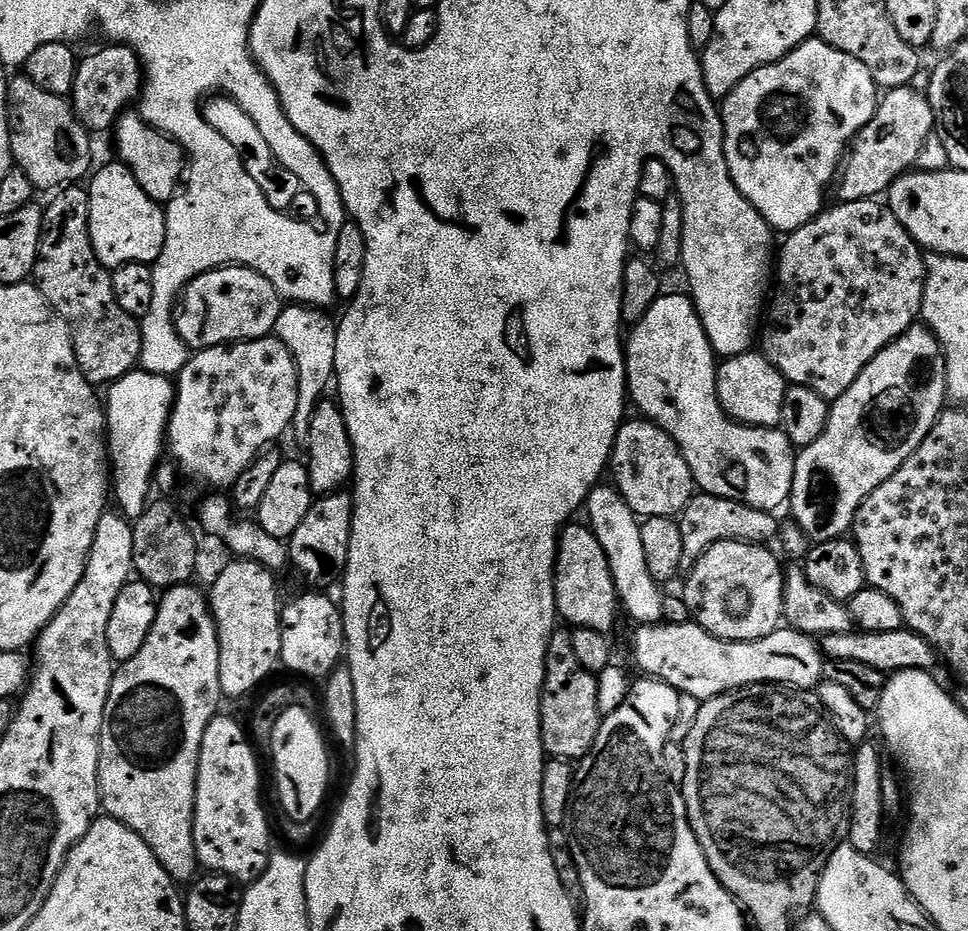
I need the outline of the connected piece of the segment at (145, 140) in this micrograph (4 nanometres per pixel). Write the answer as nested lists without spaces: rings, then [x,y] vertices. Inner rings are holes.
[[[129,110],[120,115],[114,125],[116,132],[116,152],[119,163],[125,164],[138,178],[138,186],[157,204],[164,206],[176,197],[186,176],[186,157],[184,147],[144,121],[139,111]]]

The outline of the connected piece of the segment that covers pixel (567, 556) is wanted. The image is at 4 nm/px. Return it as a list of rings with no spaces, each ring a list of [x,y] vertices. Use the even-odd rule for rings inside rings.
[[[569,522],[560,531],[556,555],[556,611],[573,629],[589,628],[611,633],[618,616],[618,597],[610,562],[587,523]]]

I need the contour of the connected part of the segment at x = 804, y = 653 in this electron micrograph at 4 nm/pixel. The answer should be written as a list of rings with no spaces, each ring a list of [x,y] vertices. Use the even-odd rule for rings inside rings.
[[[695,622],[641,624],[635,631],[632,660],[644,671],[641,673],[674,686],[681,694],[692,696],[698,702],[761,684],[816,690],[824,680],[826,657],[821,645],[805,632],[795,632],[787,626],[757,640],[719,640]]]

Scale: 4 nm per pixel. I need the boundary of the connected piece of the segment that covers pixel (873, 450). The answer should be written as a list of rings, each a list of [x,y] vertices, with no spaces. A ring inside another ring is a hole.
[[[917,322],[911,328],[905,330],[897,340],[890,342],[890,346],[886,346],[881,350],[868,363],[866,370],[862,370],[862,374],[858,374],[858,378],[850,386],[850,390],[846,390],[846,394],[842,394],[831,405],[828,421],[826,422],[826,430],[822,434],[822,438],[818,438],[818,442],[814,442],[810,446],[799,449],[796,465],[794,466],[794,482],[792,483],[792,495],[790,497],[791,519],[805,533],[809,541],[839,540],[851,529],[852,524],[856,521],[856,515],[862,506],[862,502],[867,496],[874,494],[874,490],[878,490],[878,486],[882,486],[882,482],[886,482],[886,478],[890,478],[895,474],[911,458],[914,450],[918,450],[918,446],[922,446],[926,434],[930,434],[930,430],[936,424],[936,420],[941,412],[944,411],[948,399],[948,379],[946,378],[944,352],[941,350],[940,343],[934,333],[923,323]]]

